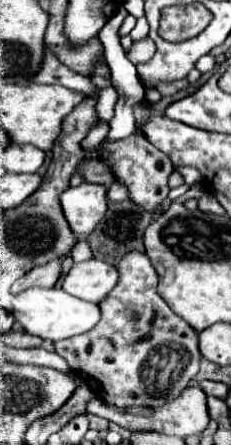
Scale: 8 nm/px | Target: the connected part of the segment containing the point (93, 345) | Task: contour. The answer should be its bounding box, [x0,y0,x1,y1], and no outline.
[55,250,199,406]

